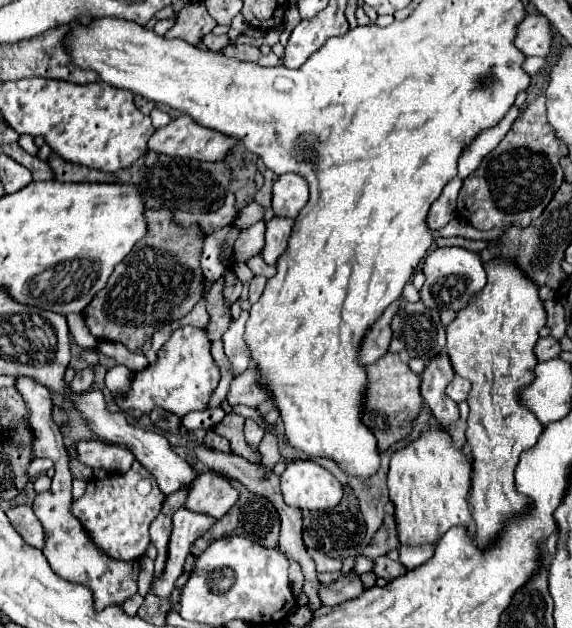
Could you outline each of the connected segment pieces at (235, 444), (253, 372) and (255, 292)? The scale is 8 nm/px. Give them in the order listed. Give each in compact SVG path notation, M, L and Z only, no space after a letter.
M234 412L226 414L224 420L214 428L214 432L224 436L232 444L234 454L238 454L250 462L260 462L260 452L256 448L248 446L244 436L242 436L242 416L238 416Z
M248 368L246 372L242 372L240 376L236 376L230 384L228 390L228 404L246 404L256 408L258 404L262 404L264 400L270 400L272 396L262 388L260 384L260 372L258 368Z
M254 276L250 280L250 284L248 284L248 300L250 300L250 304L254 304L260 298L264 286L266 286L266 278L264 276Z

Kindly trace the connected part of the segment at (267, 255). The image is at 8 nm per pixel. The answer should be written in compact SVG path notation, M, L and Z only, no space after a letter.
M274 216L270 222L266 222L266 244L262 250L262 258L266 264L276 266L276 260L286 250L290 230L292 230L292 218Z

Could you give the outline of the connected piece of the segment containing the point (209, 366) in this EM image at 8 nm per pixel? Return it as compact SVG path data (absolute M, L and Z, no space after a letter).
M180 326L172 332L166 344L158 350L156 364L148 366L142 372L134 374L132 388L126 398L116 398L120 410L142 410L150 412L152 408L164 408L176 416L184 416L192 410L206 410L218 382L220 370L210 352L210 338L204 328L196 326Z

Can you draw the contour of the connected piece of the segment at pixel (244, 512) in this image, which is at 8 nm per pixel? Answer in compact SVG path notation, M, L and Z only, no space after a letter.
M232 480L232 484L240 490L238 502L236 502L236 504L230 508L230 512L228 512L224 518L220 518L198 542L194 542L194 546L192 546L192 550L190 550L190 558L192 558L192 556L200 556L214 540L218 540L218 538L222 538L222 536L232 536L232 534L246 536L248 540L254 540L256 544L262 544L262 546L266 546L266 548L278 546L280 520L278 520L278 514L276 514L274 506L272 506L266 498L254 496L252 492L248 492L248 490L246 490L242 484L238 484L236 480Z

